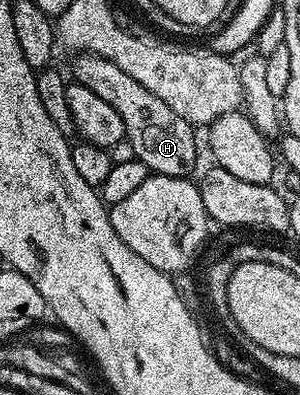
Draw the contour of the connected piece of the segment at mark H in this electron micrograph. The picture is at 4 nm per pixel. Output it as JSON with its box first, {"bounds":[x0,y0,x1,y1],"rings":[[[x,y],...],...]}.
{"bounds":[70,53,199,178],"rings":[[[80,53],[76,58],[79,59],[72,64],[70,77],[89,92],[97,92],[97,96],[101,96],[109,108],[117,111],[117,116],[121,116],[125,124],[125,139],[133,144],[137,158],[147,165],[148,171],[170,178],[188,177],[199,158],[199,146],[195,143],[196,127],[177,116],[177,112],[173,112],[165,100],[157,100],[149,88],[137,84],[133,76],[117,68],[117,64],[111,60],[85,53]]]}

